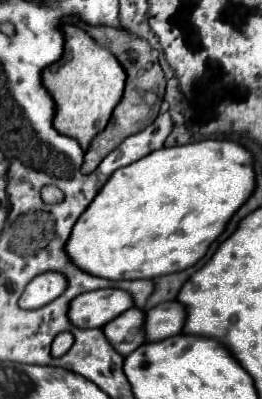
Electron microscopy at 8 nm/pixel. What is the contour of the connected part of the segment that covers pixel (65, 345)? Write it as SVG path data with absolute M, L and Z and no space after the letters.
M61 332L61 334L53 340L53 344L51 344L51 354L53 354L55 358L59 358L59 356L63 356L65 352L69 352L71 344L73 344L73 336L71 336L69 332Z

